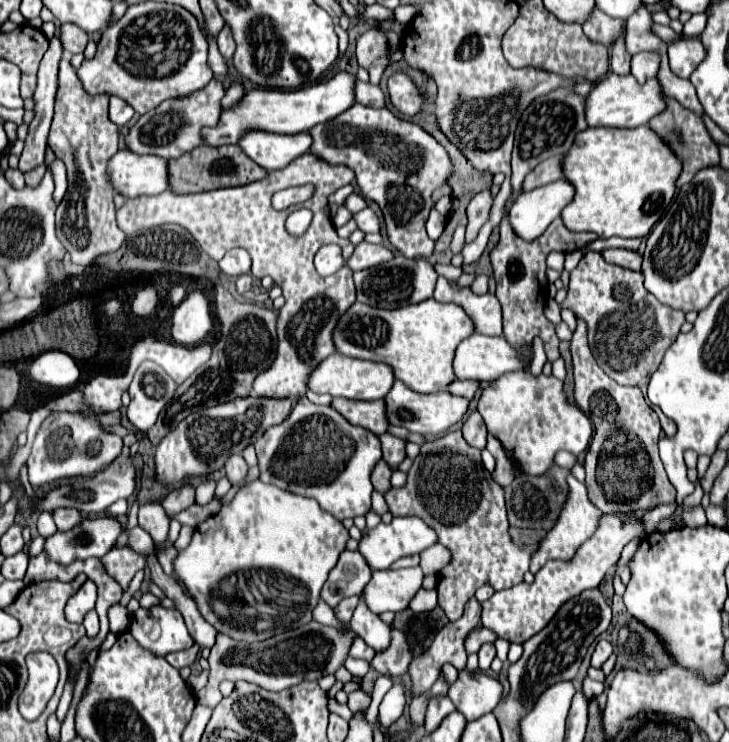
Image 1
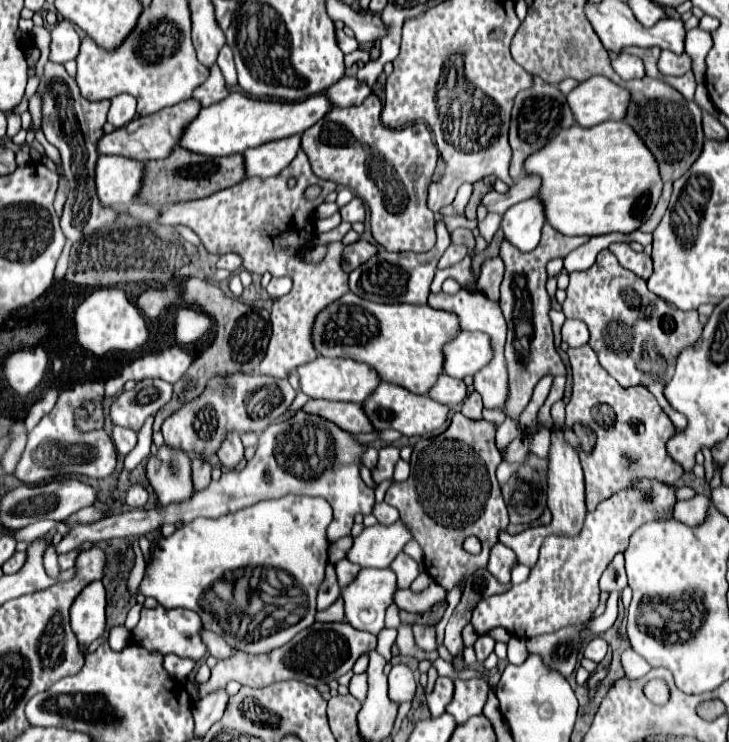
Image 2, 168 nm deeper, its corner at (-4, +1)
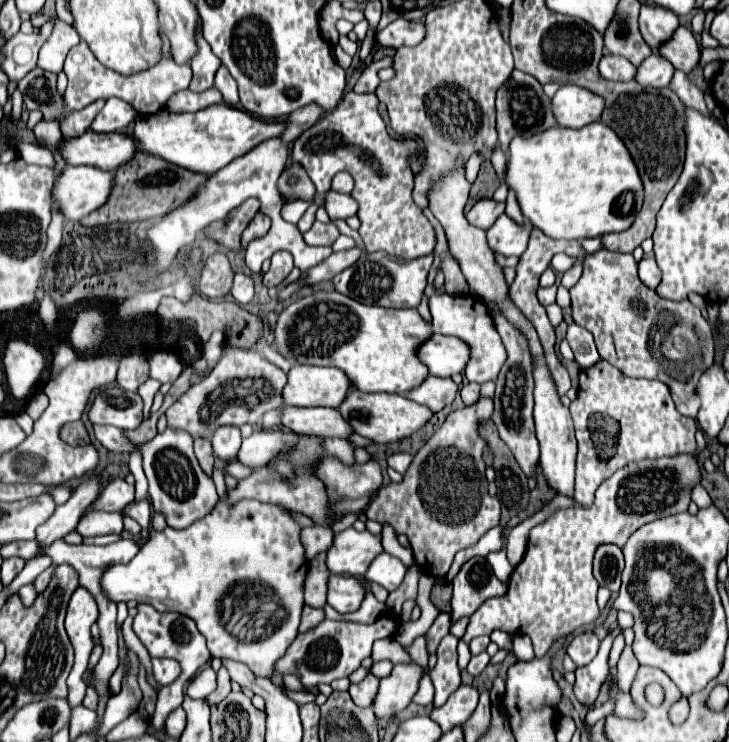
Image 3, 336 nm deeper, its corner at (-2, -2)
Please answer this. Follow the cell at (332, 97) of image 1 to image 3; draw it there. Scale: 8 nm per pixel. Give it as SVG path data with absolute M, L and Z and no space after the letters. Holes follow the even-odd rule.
M213 104L191 114L173 114L161 110L155 116L139 116L135 120L133 136L137 138L139 150L143 152L151 152L171 164L193 172L215 174L219 168L229 164L233 158L247 154L257 144L269 138L279 138L283 130L285 122L267 122L229 104Z

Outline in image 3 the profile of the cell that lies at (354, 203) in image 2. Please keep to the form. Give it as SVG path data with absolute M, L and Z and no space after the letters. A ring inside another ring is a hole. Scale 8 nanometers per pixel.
M331 190L325 198L325 210L331 220L347 220L357 214L357 202L347 194L337 194Z

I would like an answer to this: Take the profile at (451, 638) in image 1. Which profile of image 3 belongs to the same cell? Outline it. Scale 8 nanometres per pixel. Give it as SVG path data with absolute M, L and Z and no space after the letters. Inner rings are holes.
M471 558L463 564L461 572L453 578L453 598L451 598L451 622L471 616L479 604L487 598L503 596L507 584L503 584L491 570L485 558Z

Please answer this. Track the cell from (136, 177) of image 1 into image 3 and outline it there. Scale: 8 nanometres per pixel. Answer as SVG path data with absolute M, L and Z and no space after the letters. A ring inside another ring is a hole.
M69 166L55 180L53 200L67 220L81 220L99 210L115 184L115 172L95 166Z

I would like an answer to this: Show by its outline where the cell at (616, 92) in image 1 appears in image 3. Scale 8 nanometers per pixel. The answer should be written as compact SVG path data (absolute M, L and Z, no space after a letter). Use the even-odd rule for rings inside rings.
M561 86L553 96L553 112L559 126L583 128L599 122L605 108L605 98L581 86Z

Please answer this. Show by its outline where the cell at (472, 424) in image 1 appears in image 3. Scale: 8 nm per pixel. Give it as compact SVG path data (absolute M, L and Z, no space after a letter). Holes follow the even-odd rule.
M465 382L463 388L459 390L461 398L463 398L463 404L465 406L473 406L477 400L479 400L479 384L471 384L471 382Z

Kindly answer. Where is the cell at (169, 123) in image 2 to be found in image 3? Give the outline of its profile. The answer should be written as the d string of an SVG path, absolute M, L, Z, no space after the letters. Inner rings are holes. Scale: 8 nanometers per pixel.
M87 130L83 136L61 142L61 152L67 164L89 164L103 170L115 170L127 164L139 150L133 136L127 134L97 134Z

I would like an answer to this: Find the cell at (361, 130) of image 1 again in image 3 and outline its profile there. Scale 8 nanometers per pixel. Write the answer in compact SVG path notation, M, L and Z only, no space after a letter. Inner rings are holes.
M353 90L347 92L333 112L323 114L317 124L313 124L293 142L291 160L303 164L319 196L331 190L331 180L337 172L349 172L355 180L353 198L359 202L359 220L361 220L359 234L365 242L367 252L383 250L389 256L397 256L401 260L413 260L413 258L433 252L435 248L435 230L431 222L425 218L423 210L413 202L413 196L411 196L413 182L415 182L415 174L411 170L411 158L419 156L421 148L415 140L391 138L385 128L383 118L377 112L377 104L379 102L375 94L357 94Z

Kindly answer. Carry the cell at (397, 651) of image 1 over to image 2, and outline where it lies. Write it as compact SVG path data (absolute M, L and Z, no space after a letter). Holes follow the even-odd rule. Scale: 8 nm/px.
M413 625L413 633L415 633L415 643L417 643L421 649L425 649L425 651L437 649L437 633L435 633L435 627Z

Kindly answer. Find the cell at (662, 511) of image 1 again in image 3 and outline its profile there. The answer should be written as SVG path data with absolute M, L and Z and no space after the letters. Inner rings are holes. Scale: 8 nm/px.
M697 484L697 486L693 488L691 500L693 500L699 508L707 508L707 506L711 506L711 498L709 498L709 494L705 492L705 488L703 488L701 484Z

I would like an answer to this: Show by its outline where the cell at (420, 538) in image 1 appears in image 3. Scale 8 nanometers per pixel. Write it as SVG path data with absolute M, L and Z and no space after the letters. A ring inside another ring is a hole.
M347 528L335 536L329 548L327 568L331 574L365 574L381 552L381 536L369 530L357 532L355 528Z

